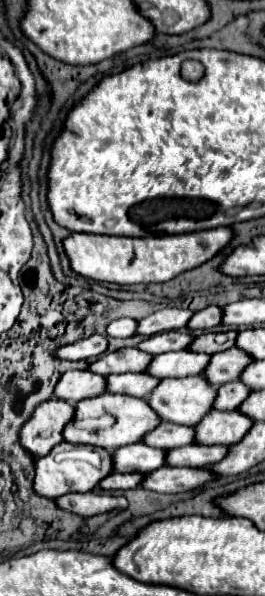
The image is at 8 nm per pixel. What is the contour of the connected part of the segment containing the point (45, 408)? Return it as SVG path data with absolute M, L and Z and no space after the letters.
M48 399L40 403L32 417L20 427L20 445L32 457L44 457L48 451L62 441L66 423L74 417L74 407L60 399Z

